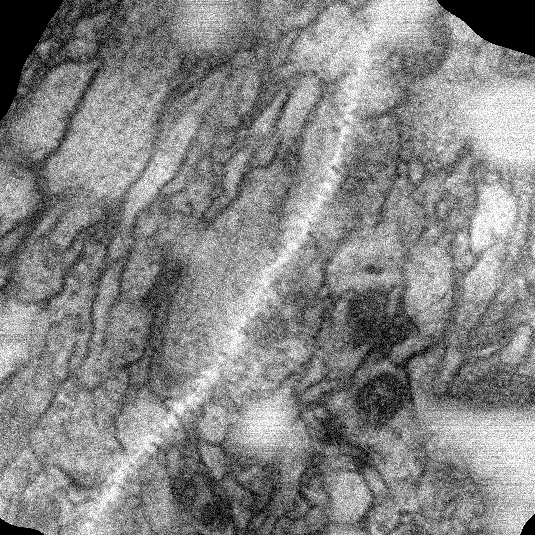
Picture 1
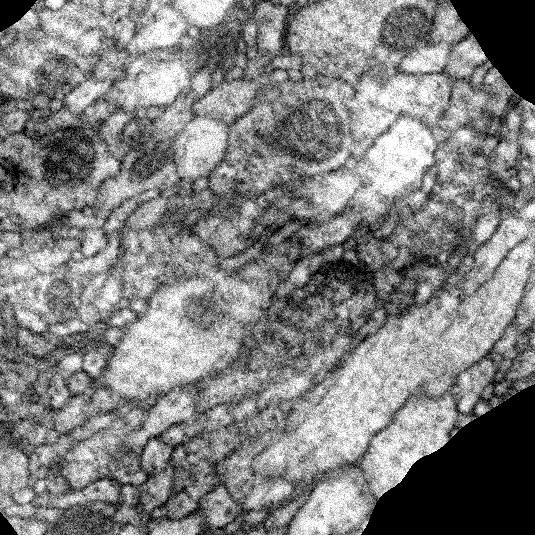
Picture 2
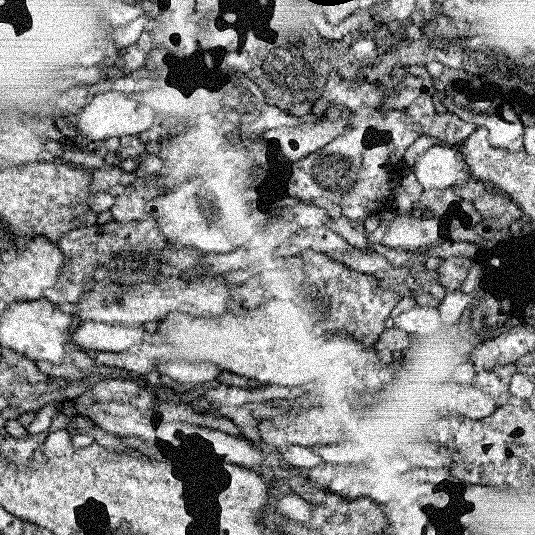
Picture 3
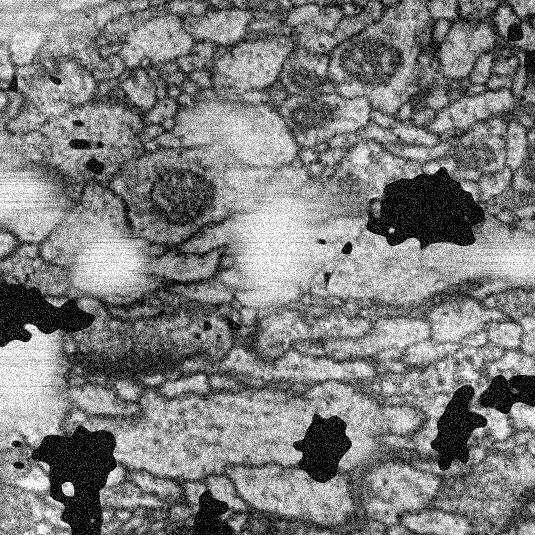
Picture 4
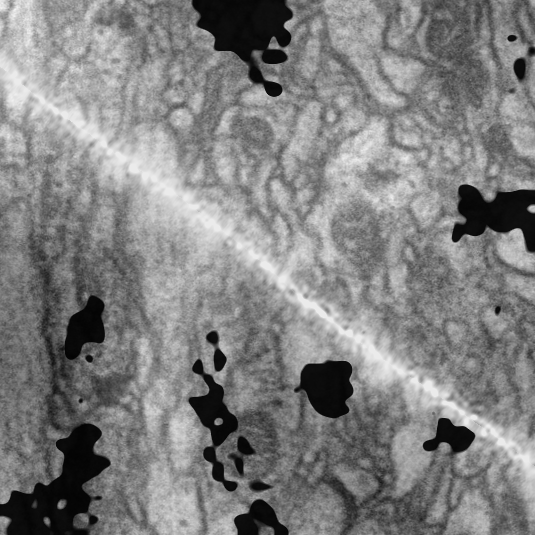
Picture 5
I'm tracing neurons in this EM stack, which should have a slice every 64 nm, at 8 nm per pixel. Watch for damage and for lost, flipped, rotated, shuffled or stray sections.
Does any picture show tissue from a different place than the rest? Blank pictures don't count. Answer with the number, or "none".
none

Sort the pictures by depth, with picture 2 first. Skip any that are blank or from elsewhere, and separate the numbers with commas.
2, 5, 4, 1, 3

